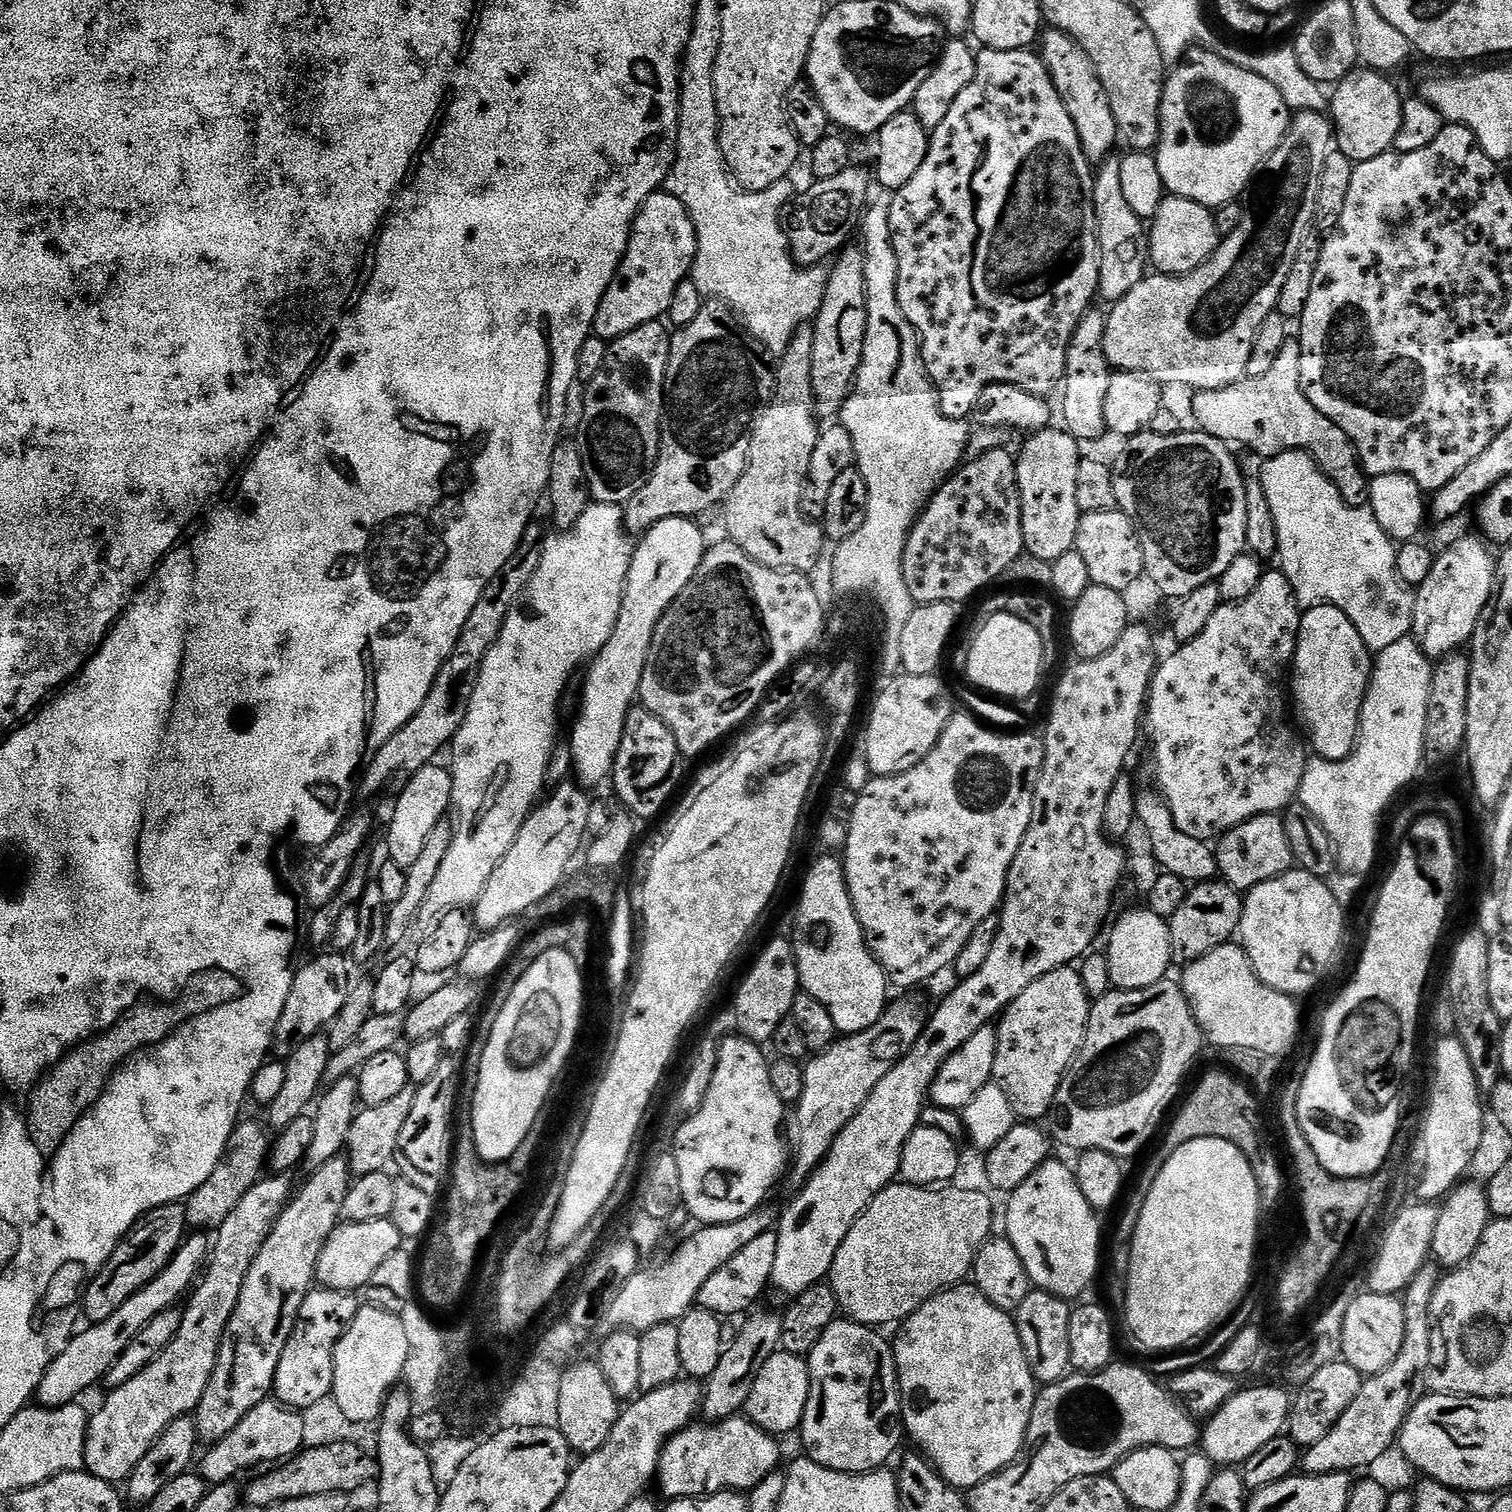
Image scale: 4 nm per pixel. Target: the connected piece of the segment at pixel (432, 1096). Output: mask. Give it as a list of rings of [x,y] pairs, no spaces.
[[[445,1058],[442,1066],[438,1066],[434,1073],[434,1078],[430,1078],[430,1082],[415,1089],[416,1097],[414,1106],[410,1106],[410,1118],[406,1118],[406,1126],[402,1126],[402,1134],[398,1138],[399,1155],[404,1155],[405,1162],[417,1172],[411,1177],[414,1186],[424,1188],[433,1194],[439,1193],[440,1183],[449,1179],[454,1163],[454,1113],[458,1108],[456,1087],[460,1084],[460,1068],[456,1063],[455,1059]]]

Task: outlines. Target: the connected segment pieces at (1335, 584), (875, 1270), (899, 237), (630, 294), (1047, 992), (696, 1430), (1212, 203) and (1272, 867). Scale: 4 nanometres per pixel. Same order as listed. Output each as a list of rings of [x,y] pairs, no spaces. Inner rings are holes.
[[[1283,452],[1267,457],[1260,468],[1258,482],[1270,502],[1270,514],[1274,514],[1274,526],[1278,534],[1279,571],[1290,582],[1296,603],[1307,610],[1319,604],[1333,604],[1354,622],[1362,642],[1368,651],[1375,654],[1386,650],[1386,646],[1406,638],[1412,631],[1414,622],[1415,595],[1409,585],[1396,572],[1397,545],[1378,526],[1371,508],[1355,508],[1342,498],[1338,486],[1316,465],[1316,460],[1308,452]]]
[[[893,1182],[871,1200],[867,1210],[854,1222],[850,1234],[846,1234],[846,1242],[842,1242],[842,1246],[838,1246],[838,1254],[832,1263],[830,1283],[836,1295],[836,1301],[840,1303],[840,1312],[847,1319],[854,1320],[857,1324],[866,1324],[869,1326],[881,1326],[880,1324],[899,1325],[901,1322],[907,1320],[908,1317],[914,1315],[930,1297],[936,1295],[937,1292],[944,1291],[945,1288],[951,1288],[961,1283],[971,1273],[972,1265],[976,1262],[976,1255],[980,1252],[980,1248],[993,1235],[991,1200],[993,1197],[987,1191],[984,1191],[985,1193],[979,1192],[976,1188],[952,1187],[956,1186],[915,1188],[913,1184]]]
[[[990,50],[976,52],[976,69],[968,85],[954,98],[946,118],[931,129],[928,149],[918,174],[906,186],[891,193],[890,238],[898,262],[896,301],[902,314],[916,332],[920,345],[920,362],[936,390],[942,414],[955,420],[971,417],[976,411],[978,396],[991,383],[1016,384],[1026,392],[1047,394],[1059,385],[1066,370],[1066,350],[1078,322],[1087,315],[1092,299],[1100,290],[1100,258],[1096,246],[1096,215],[1092,209],[1093,165],[1088,163],[1078,142],[1078,130],[1066,114],[1066,106],[1044,66],[1043,60],[1032,50]]]
[[[667,190],[651,192],[632,223],[632,233],[618,270],[602,294],[592,330],[609,342],[646,322],[660,320],[670,310],[678,282],[689,279],[696,254],[696,236],[692,216],[686,206]]]
[[[1075,967],[1042,974],[999,1017],[992,1080],[1010,1098],[1010,1106],[1024,1122],[1040,1122],[1051,1113],[1062,1078],[1082,1046],[1092,1009],[1086,988]]]
[[[740,1414],[728,1420],[693,1422],[666,1442],[656,1467],[655,1483],[660,1484],[661,1494],[669,1496],[667,1499],[672,1502],[713,1496],[725,1490],[747,1494],[762,1478],[781,1467],[780,1448],[776,1444],[777,1437],[763,1432]]]
[[[1189,47],[1177,64],[1180,65],[1173,72],[1171,69],[1165,75],[1160,90],[1160,142],[1154,149],[1158,174],[1162,174],[1162,182],[1171,195],[1219,210],[1243,197],[1248,183],[1264,167],[1264,161],[1278,150],[1288,129],[1290,109],[1282,102],[1282,94],[1278,94],[1266,78],[1222,58],[1207,47]]]
[[[1262,814],[1234,826],[1234,830],[1215,841],[1214,851],[1219,879],[1237,890],[1247,890],[1278,878],[1294,864],[1284,817],[1280,814]]]

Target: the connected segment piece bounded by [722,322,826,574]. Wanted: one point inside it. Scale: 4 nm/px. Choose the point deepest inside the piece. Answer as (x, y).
(763, 516)

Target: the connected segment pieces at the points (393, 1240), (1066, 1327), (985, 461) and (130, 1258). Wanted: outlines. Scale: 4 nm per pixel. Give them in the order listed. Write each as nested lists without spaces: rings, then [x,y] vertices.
[[[392,1219],[378,1222],[354,1222],[353,1224],[339,1223],[330,1234],[322,1254],[318,1258],[315,1283],[321,1288],[329,1288],[335,1292],[350,1292],[353,1294],[367,1289],[374,1270],[390,1258],[390,1254],[401,1251],[402,1237],[398,1226]]]
[[[1033,1290],[1026,1294],[1022,1306],[1014,1313],[1018,1338],[1022,1338],[1022,1350],[1037,1385],[1053,1384],[1069,1375],[1072,1368],[1070,1358],[1070,1318],[1073,1305],[1060,1296]]]
[[[1002,446],[961,463],[936,489],[908,534],[902,574],[906,578],[906,590],[910,590],[910,598],[914,598],[917,606],[934,602],[959,605],[960,600],[968,600],[987,584],[994,583],[996,579],[999,581],[1007,567],[1024,553],[1022,502],[1016,481],[1016,462],[1013,453],[1008,453],[1007,447]]]
[[[183,1203],[158,1206],[140,1217],[135,1226],[124,1235],[124,1241],[114,1250],[104,1269],[89,1282],[82,1301],[83,1319],[88,1319],[92,1324],[100,1324],[110,1318],[110,1314],[114,1314],[114,1310],[118,1310],[122,1302],[126,1302],[135,1292],[156,1279],[156,1275],[171,1262],[173,1254],[180,1249],[187,1228],[188,1219]]]

